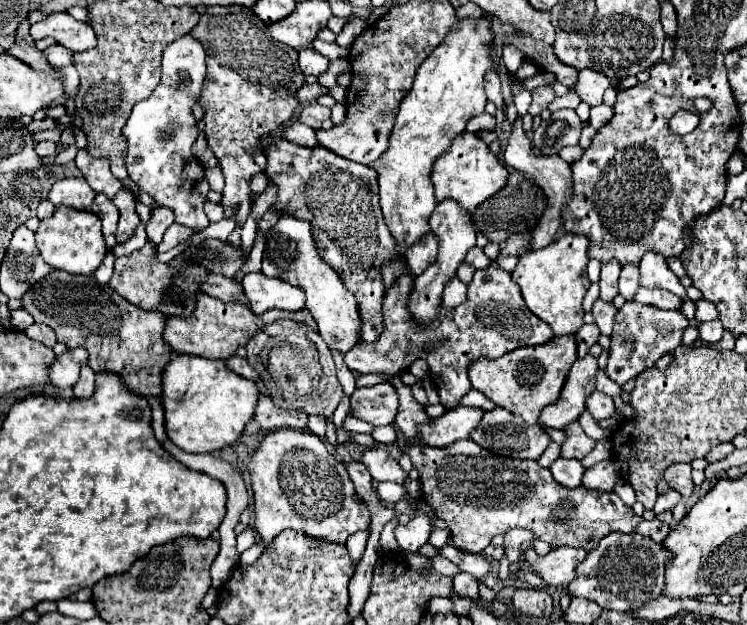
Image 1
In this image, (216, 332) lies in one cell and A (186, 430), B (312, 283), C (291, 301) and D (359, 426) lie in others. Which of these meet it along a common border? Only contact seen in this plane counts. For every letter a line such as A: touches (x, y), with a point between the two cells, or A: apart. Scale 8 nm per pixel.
A: touches (200, 356)
B: touches (313, 318)
C: touches (273, 308)
D: apart

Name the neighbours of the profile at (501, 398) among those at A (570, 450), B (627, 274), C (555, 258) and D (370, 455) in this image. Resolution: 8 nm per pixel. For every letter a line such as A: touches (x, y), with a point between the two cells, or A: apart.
A: apart
B: apart
C: touches (565, 334)
D: apart

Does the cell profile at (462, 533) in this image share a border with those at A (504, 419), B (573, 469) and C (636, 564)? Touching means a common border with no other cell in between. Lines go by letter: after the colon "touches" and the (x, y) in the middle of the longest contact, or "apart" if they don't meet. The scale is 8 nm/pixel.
A: touches (500, 454)
B: touches (560, 483)
C: touches (609, 534)

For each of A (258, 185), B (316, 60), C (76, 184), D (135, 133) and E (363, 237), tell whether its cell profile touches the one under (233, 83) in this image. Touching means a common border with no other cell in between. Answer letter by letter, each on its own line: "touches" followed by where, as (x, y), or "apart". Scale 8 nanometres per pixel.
A: touches (248, 182)
B: touches (298, 65)
C: apart
D: touches (205, 63)
E: touches (264, 140)

